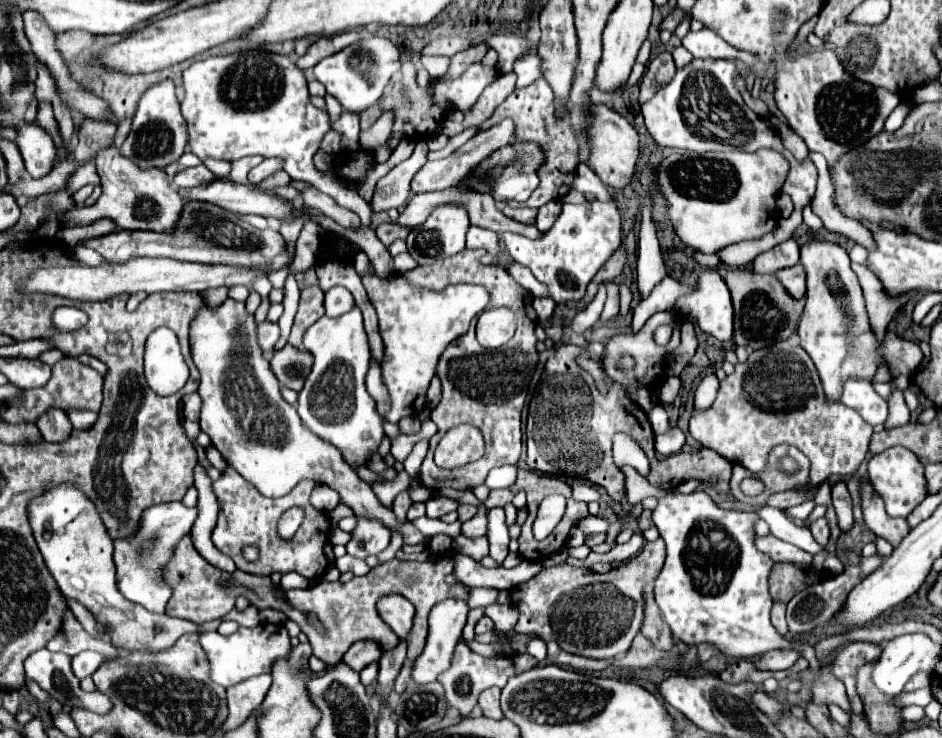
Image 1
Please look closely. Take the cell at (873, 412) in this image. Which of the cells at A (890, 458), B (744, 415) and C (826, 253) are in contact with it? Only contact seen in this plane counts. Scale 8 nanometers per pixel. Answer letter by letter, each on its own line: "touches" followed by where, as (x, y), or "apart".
A: apart
B: touches (857, 412)
C: touches (852, 378)

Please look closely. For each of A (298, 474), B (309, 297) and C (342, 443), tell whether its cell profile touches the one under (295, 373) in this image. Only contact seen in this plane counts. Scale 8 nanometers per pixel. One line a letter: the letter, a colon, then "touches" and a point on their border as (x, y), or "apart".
A: touches (274, 375)
B: touches (295, 345)
C: touches (310, 368)

